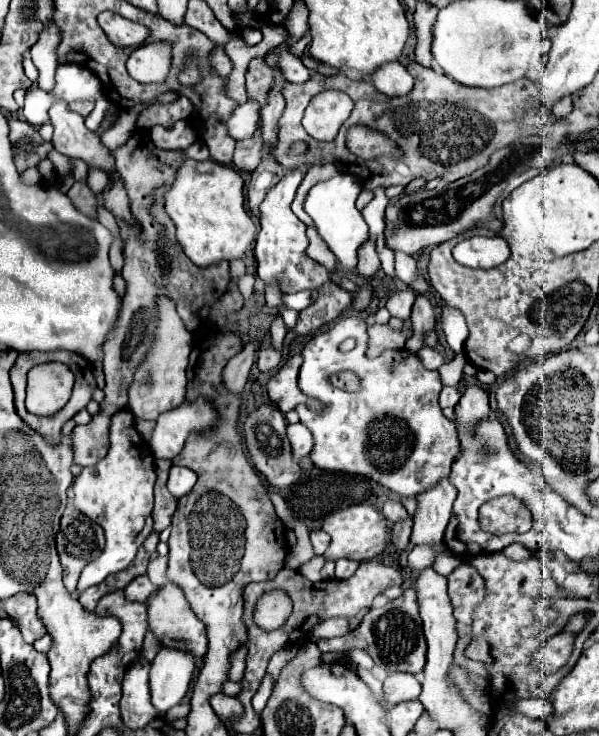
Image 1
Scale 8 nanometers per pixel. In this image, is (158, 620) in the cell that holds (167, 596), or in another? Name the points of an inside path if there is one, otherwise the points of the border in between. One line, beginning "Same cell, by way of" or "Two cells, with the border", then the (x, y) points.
Same cell, by way of (166, 609)

